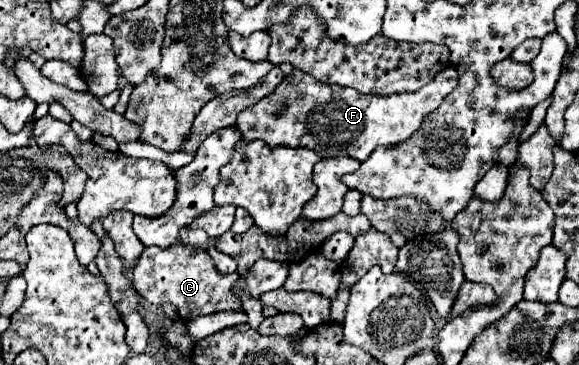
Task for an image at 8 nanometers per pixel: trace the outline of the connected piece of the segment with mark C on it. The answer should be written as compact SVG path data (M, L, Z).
M183 243L171 245L167 249L161 247L145 247L135 269L133 269L133 289L149 303L163 305L173 303L183 321L191 321L201 315L211 315L225 309L239 309L239 297L233 293L233 283L237 281L237 273L223 275L215 273L211 265L211 257L205 249L187 247Z

